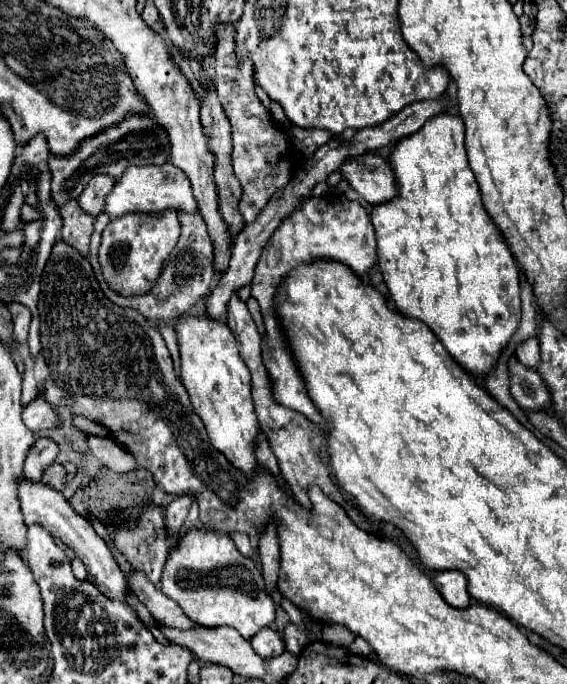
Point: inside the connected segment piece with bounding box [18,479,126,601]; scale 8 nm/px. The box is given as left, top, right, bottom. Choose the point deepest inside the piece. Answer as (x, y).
(37, 502)

